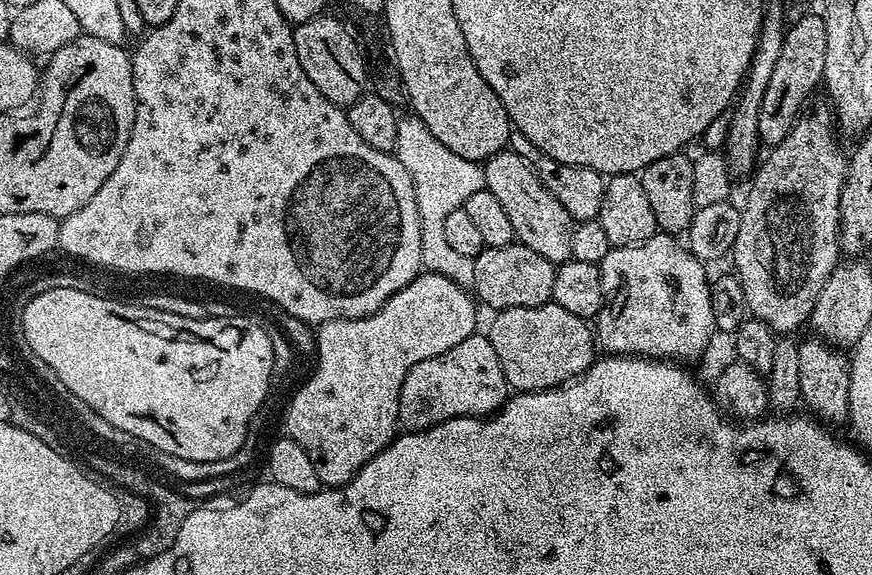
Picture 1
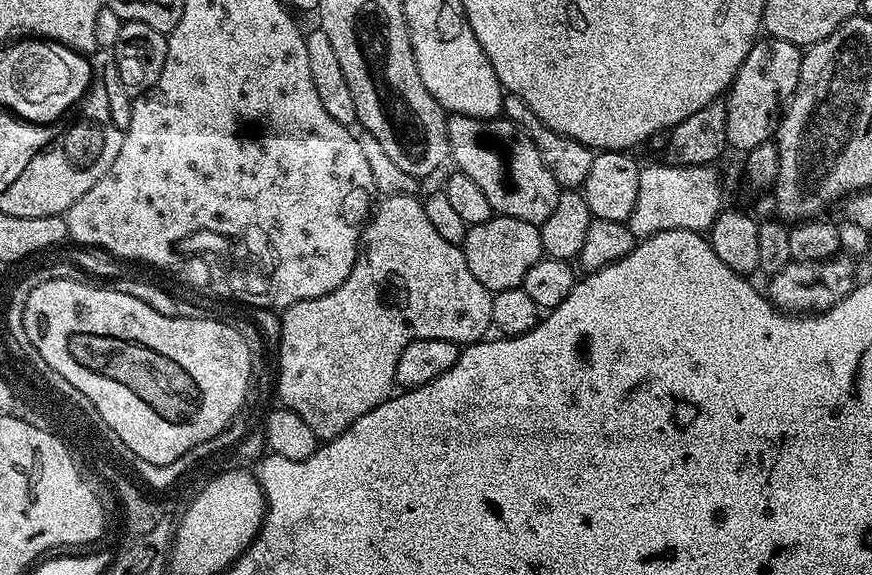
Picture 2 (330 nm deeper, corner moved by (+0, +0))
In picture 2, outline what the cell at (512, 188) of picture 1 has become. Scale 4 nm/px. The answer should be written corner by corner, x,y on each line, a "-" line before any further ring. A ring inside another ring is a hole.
449,115
448,155
451,163
456,163
458,171
466,174
466,178
472,179
486,193
493,213
510,218
522,218
522,222
539,226
546,222
546,218
550,218
554,206
558,206
558,198
562,191
560,184
554,178
554,174
550,174
546,162
542,162
542,154
538,154
531,138
507,118
479,120
469,116

